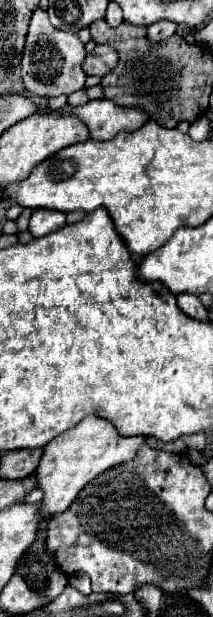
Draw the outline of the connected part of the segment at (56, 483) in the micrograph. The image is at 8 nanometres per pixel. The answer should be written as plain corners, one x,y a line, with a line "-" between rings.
87,416
75,428
53,438
43,448
43,458
37,466
39,488
45,492
41,500
41,512
43,514
65,512
65,508
69,508
69,504
75,500
81,488
85,488
85,484
95,480
101,472
107,472
117,464
125,464
133,460
137,448
141,448
141,444
145,442
147,440
141,436
133,436
133,438
119,436
113,424
109,424
109,420
101,420
99,416

